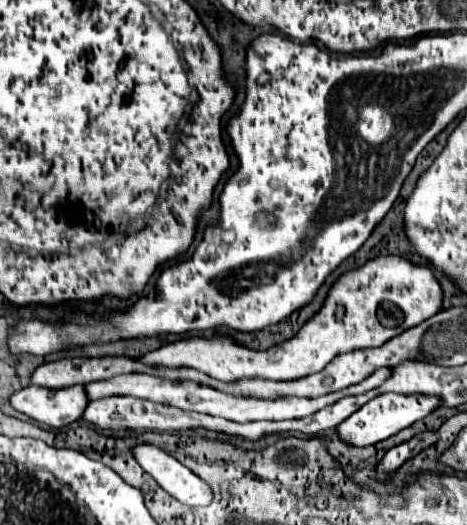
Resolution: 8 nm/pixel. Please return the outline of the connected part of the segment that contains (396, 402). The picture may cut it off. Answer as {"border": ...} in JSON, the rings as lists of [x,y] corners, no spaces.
{"border":[[[385,393],[385,395],[371,399],[367,405],[363,405],[351,417],[347,417],[337,427],[337,435],[343,443],[347,443],[351,447],[369,447],[369,445],[375,445],[375,443],[391,437],[391,435],[397,435],[399,431],[407,429],[415,421],[427,417],[437,405],[439,405],[439,399],[435,399],[435,397],[419,397],[419,395],[405,397],[405,395]]]}

